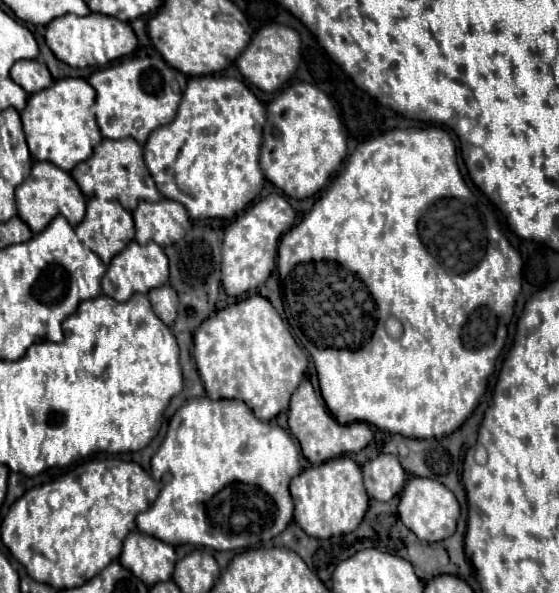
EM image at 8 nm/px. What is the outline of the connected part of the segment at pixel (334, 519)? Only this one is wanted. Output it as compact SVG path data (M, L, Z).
M335 457L323 465L305 469L291 481L291 497L295 503L295 523L307 535L317 539L329 539L355 531L369 505L361 479L361 467L349 457Z

